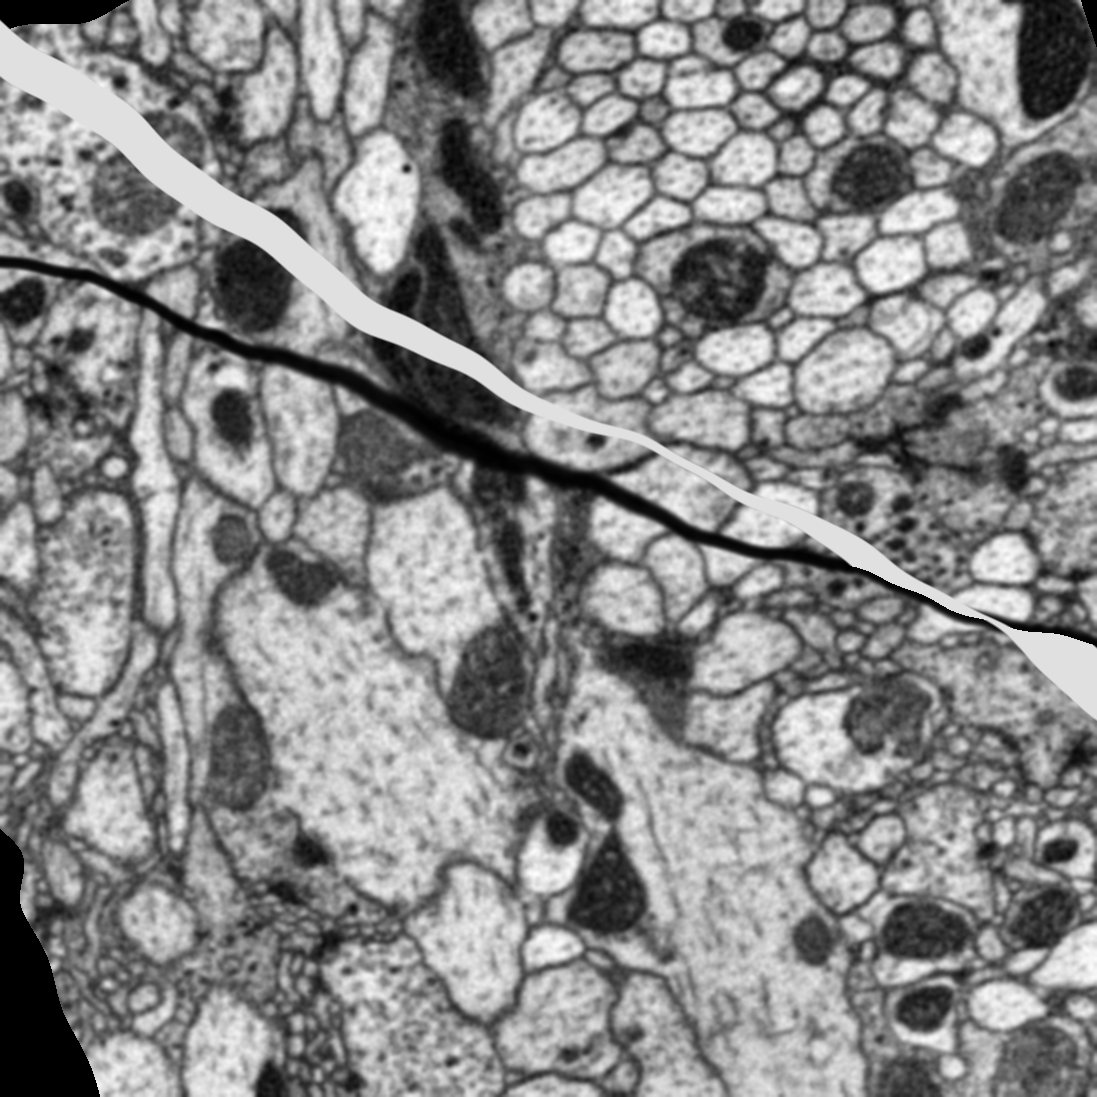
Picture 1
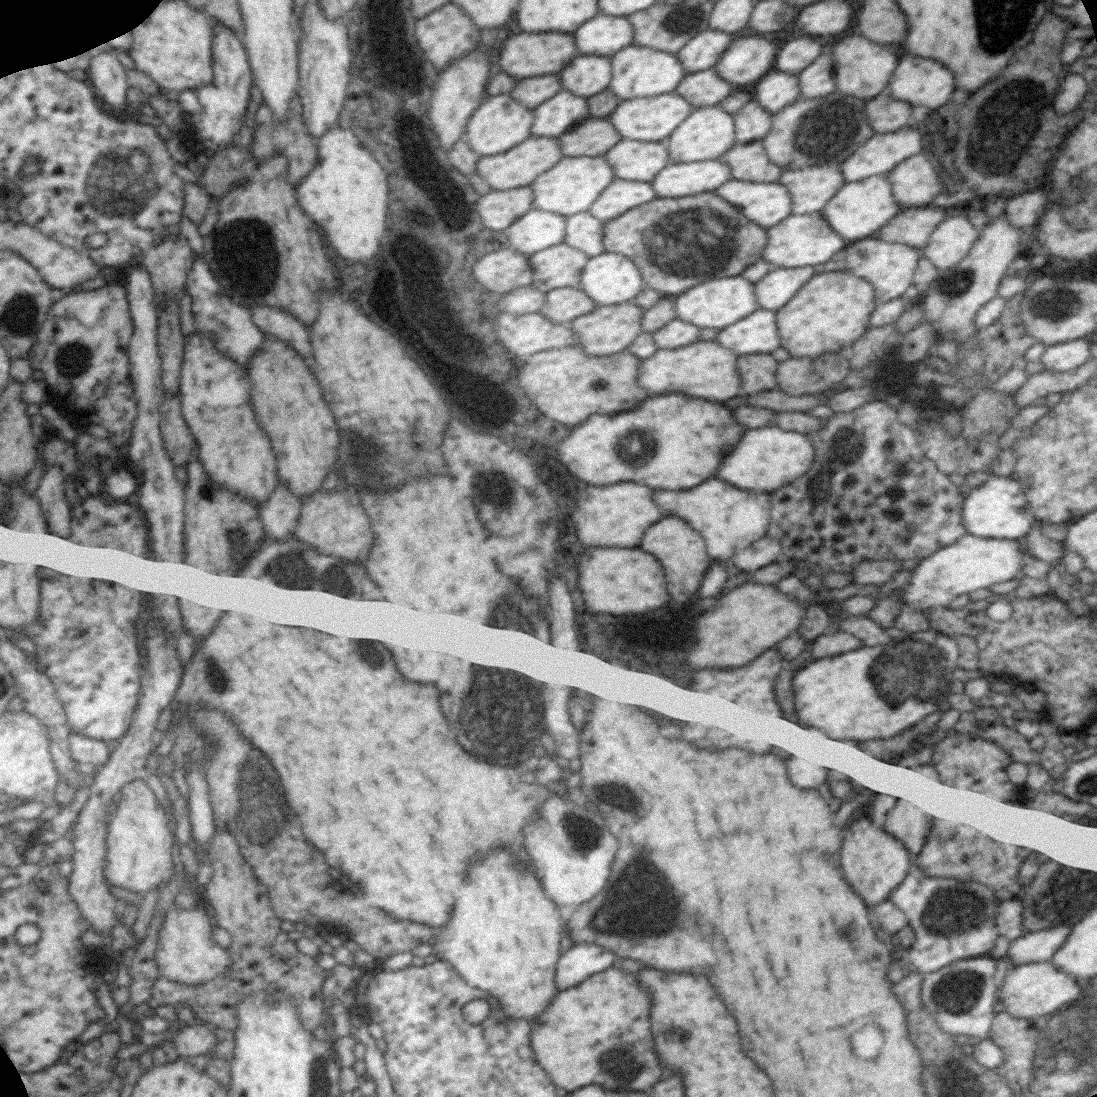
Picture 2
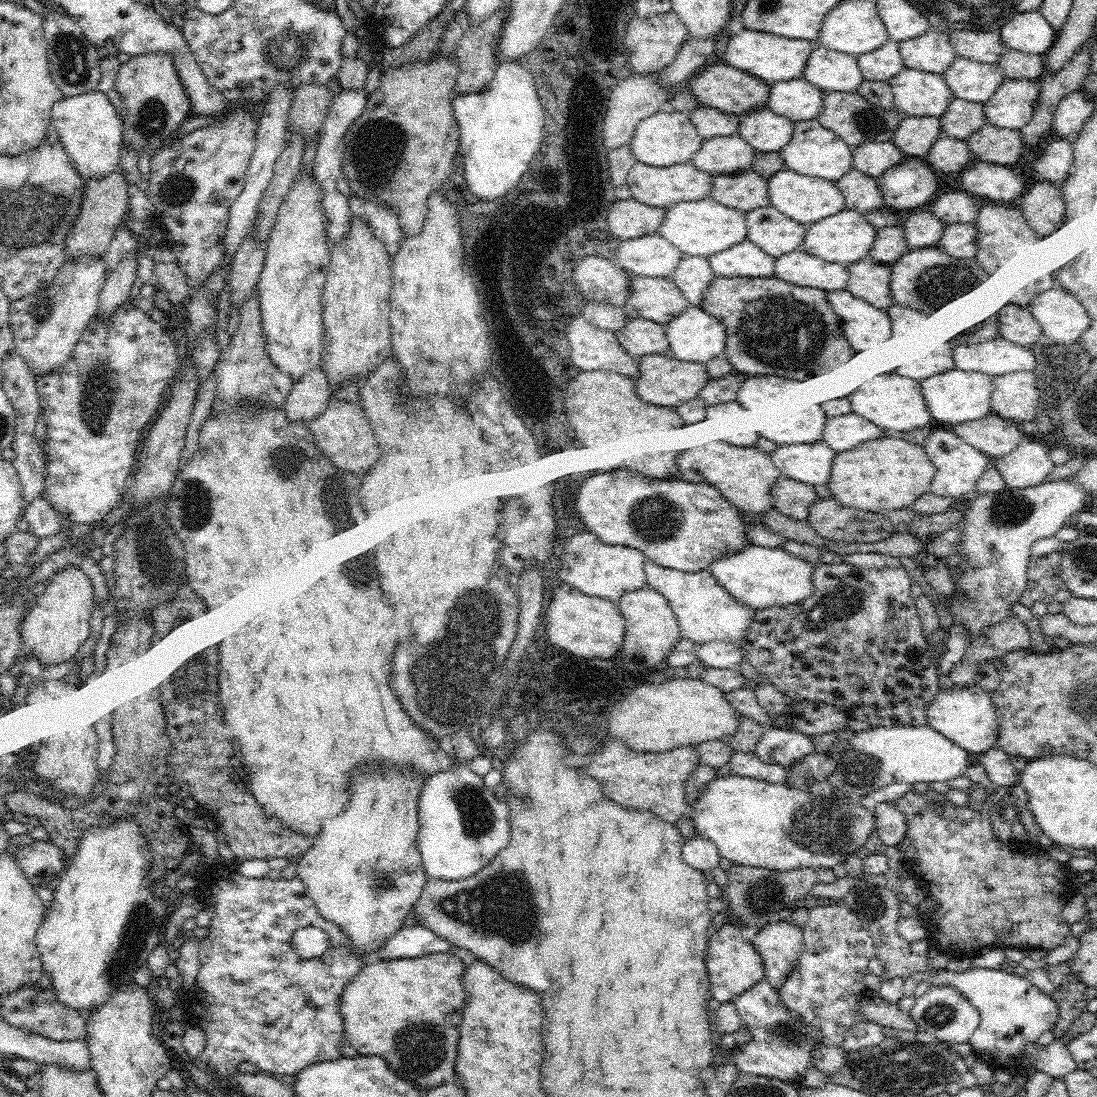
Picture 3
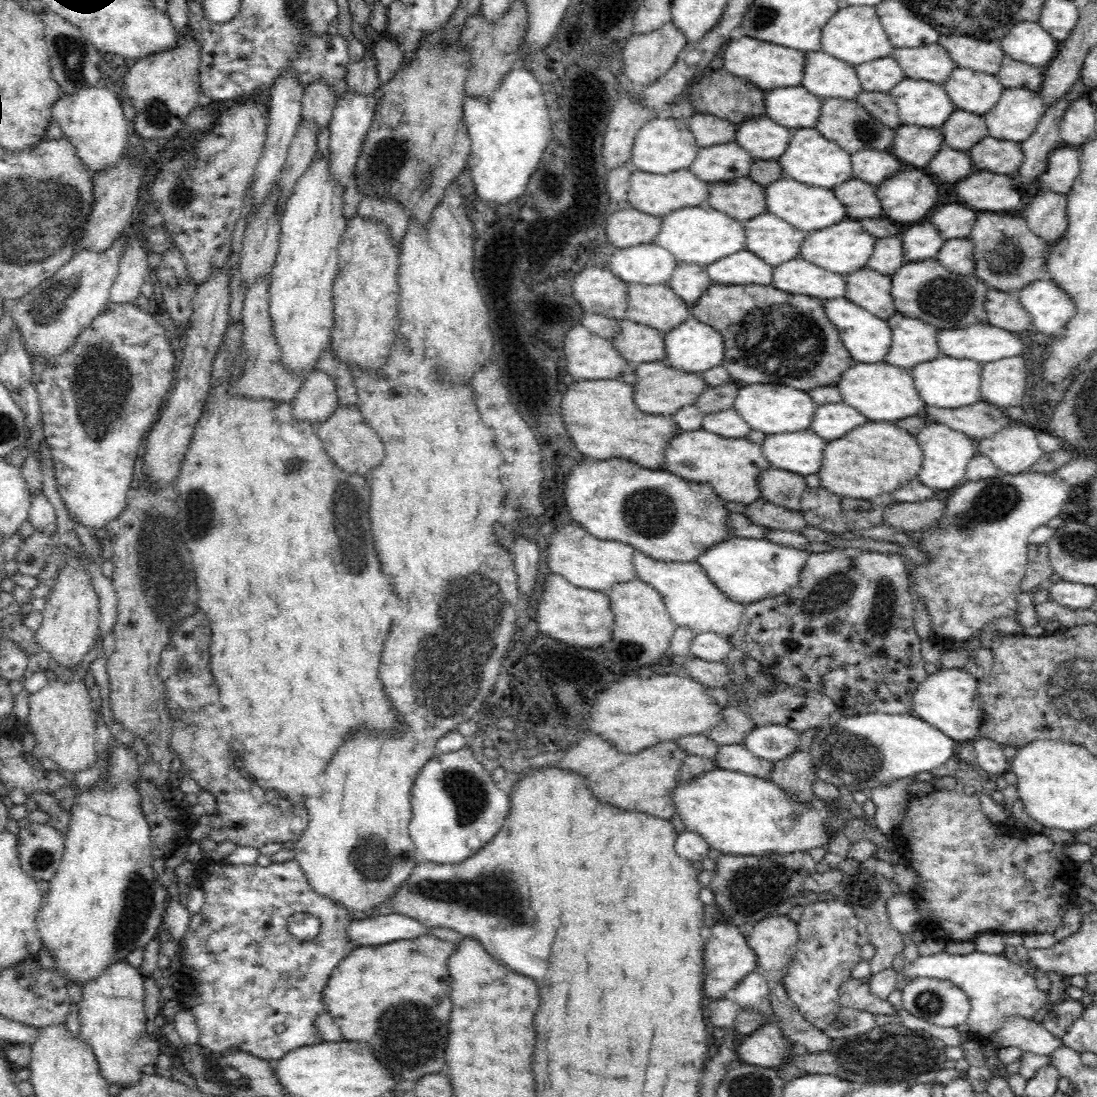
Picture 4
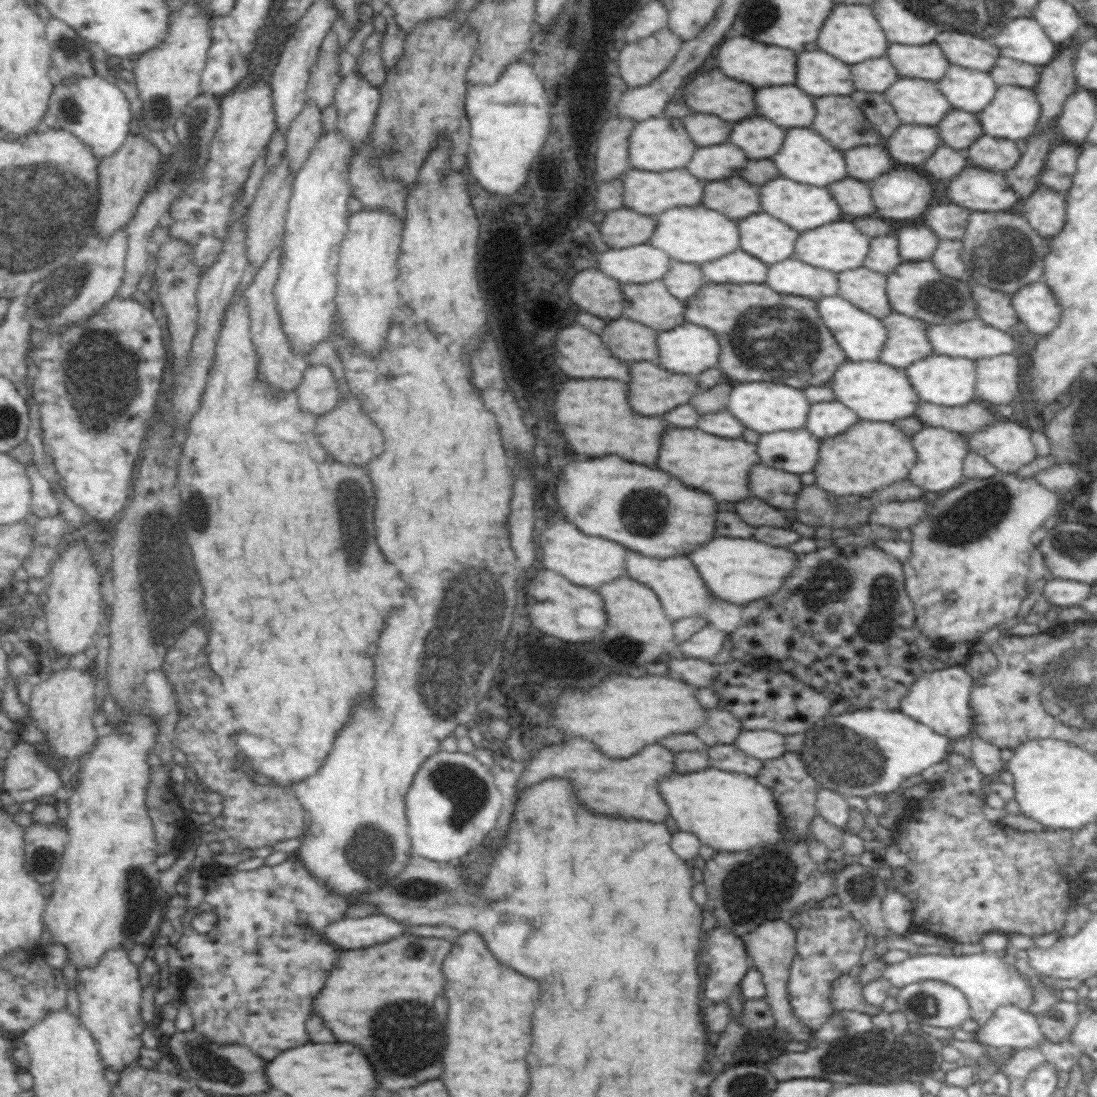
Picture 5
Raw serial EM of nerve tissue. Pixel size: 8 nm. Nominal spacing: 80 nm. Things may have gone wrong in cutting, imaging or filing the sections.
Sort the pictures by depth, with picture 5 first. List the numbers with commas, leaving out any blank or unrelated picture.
5, 4, 3, 2, 1

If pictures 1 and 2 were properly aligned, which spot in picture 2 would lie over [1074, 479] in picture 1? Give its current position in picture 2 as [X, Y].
[1067, 411]

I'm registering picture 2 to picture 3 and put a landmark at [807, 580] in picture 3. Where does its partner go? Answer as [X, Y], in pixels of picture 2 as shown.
[796, 445]

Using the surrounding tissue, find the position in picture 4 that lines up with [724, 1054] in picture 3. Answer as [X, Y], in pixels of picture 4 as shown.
[720, 1044]

